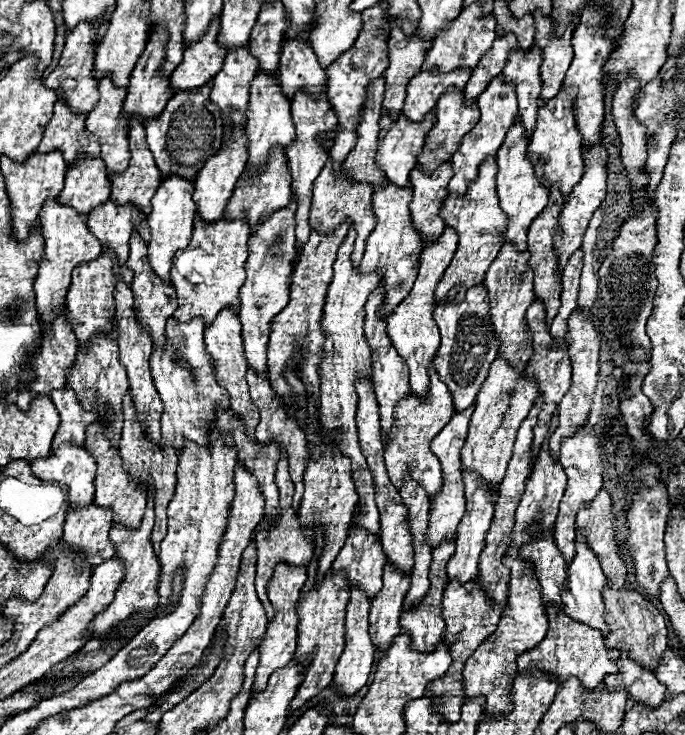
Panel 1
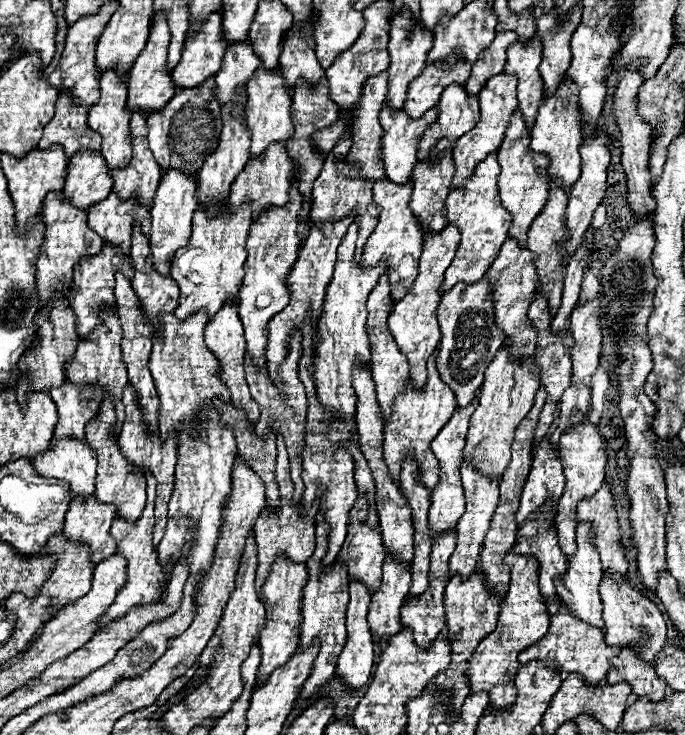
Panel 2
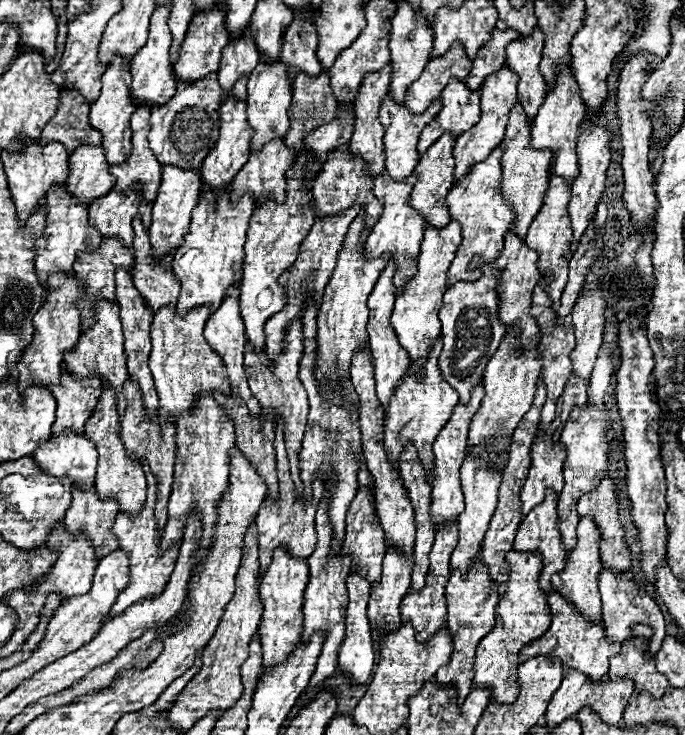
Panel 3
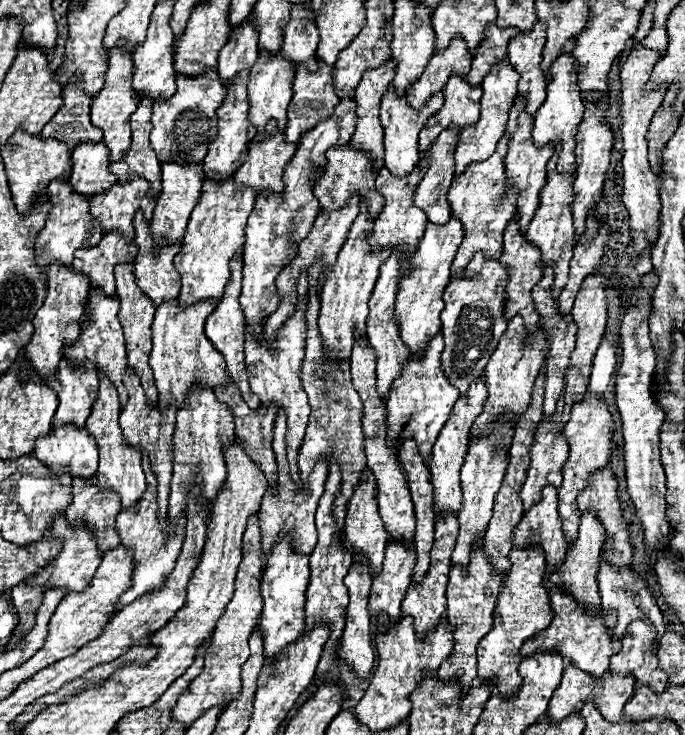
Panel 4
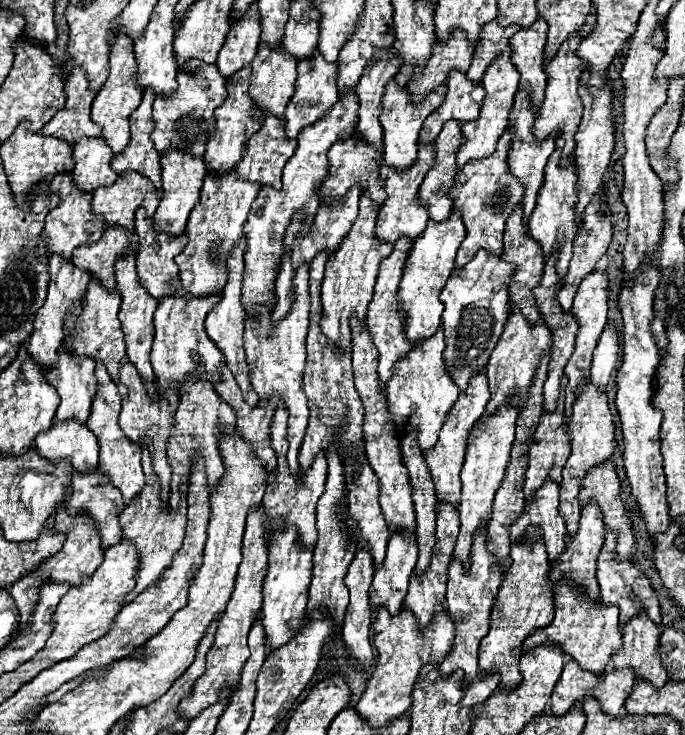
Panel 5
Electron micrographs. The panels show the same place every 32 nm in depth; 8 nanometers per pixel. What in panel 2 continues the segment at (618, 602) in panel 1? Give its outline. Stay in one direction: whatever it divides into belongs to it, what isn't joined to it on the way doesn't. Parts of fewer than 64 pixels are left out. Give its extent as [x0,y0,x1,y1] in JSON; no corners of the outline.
[600,572,666,662]

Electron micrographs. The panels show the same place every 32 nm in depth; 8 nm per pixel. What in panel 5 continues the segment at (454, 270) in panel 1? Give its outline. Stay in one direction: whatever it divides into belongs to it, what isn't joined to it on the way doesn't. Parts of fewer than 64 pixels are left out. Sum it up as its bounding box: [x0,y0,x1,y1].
[450,128,524,268]

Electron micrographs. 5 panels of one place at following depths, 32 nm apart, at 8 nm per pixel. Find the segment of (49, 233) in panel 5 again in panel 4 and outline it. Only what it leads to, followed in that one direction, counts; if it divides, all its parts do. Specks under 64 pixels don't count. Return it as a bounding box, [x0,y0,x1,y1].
[38,178,102,268]

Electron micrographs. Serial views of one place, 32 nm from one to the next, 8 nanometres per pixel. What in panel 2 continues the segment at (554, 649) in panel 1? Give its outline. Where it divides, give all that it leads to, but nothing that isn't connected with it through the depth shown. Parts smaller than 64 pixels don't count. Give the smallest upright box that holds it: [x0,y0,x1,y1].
[518,598,620,686]

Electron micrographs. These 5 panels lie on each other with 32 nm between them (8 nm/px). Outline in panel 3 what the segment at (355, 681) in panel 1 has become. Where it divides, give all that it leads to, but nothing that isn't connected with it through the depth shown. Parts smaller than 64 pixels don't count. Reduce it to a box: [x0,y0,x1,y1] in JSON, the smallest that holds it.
[338,572,374,684]

